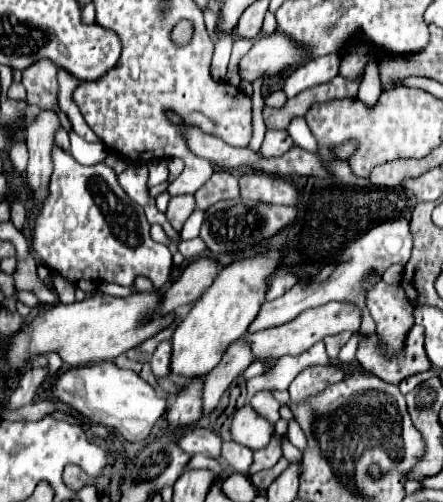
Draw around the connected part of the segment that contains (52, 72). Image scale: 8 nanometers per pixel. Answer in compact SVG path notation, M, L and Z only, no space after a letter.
M37 61L29 69L23 69L21 83L27 89L27 101L37 103L41 109L55 109L65 131L71 129L67 117L57 107L57 67L49 61Z

